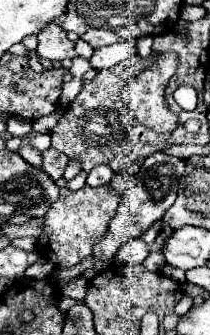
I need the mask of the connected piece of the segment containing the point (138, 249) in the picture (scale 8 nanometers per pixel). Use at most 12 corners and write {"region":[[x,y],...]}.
{"region":[[141,239],[121,245],[117,263],[143,263],[149,249]]}

